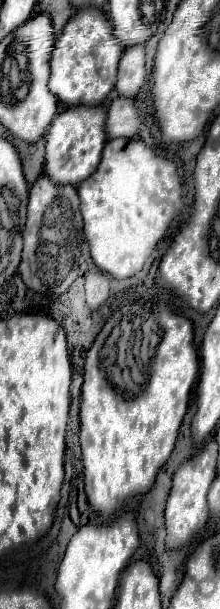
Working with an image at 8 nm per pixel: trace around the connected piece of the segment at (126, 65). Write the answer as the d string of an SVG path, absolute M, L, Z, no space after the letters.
M128 46L122 52L120 68L118 68L118 82L116 92L126 98L134 98L142 88L146 78L144 68L144 46Z

